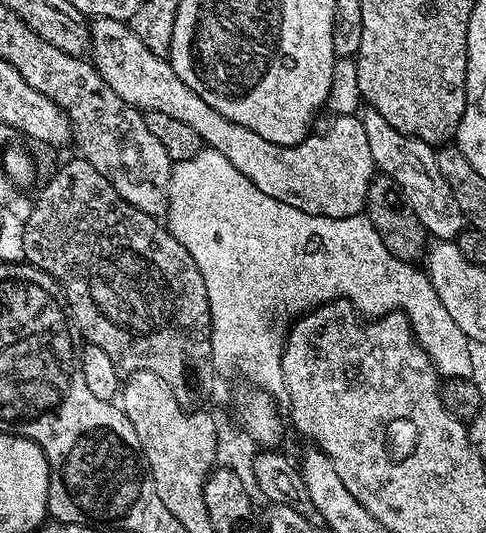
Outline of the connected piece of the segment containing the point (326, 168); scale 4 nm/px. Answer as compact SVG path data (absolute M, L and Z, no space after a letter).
M105 17L95 18L90 25L90 60L93 66L100 72L102 79L126 99L135 109L147 111L162 111L162 115L170 115L173 119L178 119L186 123L200 136L201 142L207 148L218 151L258 187L258 191L263 191L265 195L270 195L270 199L278 199L290 207L294 207L303 213L309 213L315 217L359 217L364 213L366 203L366 191L370 191L372 178L376 176L378 170L374 163L374 155L370 155L370 143L366 143L366 129L362 127L359 116L337 116L332 122L333 125L325 131L321 137L309 135L297 145L279 145L270 143L262 135L250 131L248 126L239 125L214 111L208 103L203 102L201 97L194 95L178 75L174 75L174 67L165 58L154 55L138 35L134 35L131 24Z

